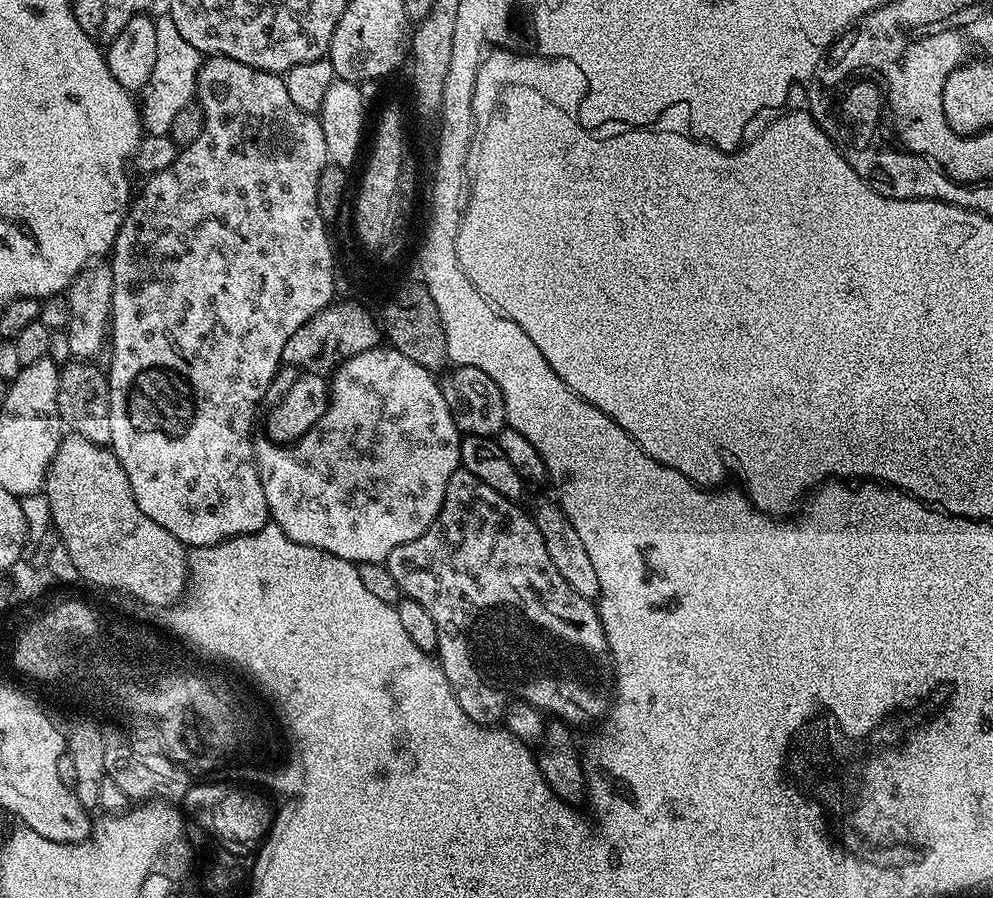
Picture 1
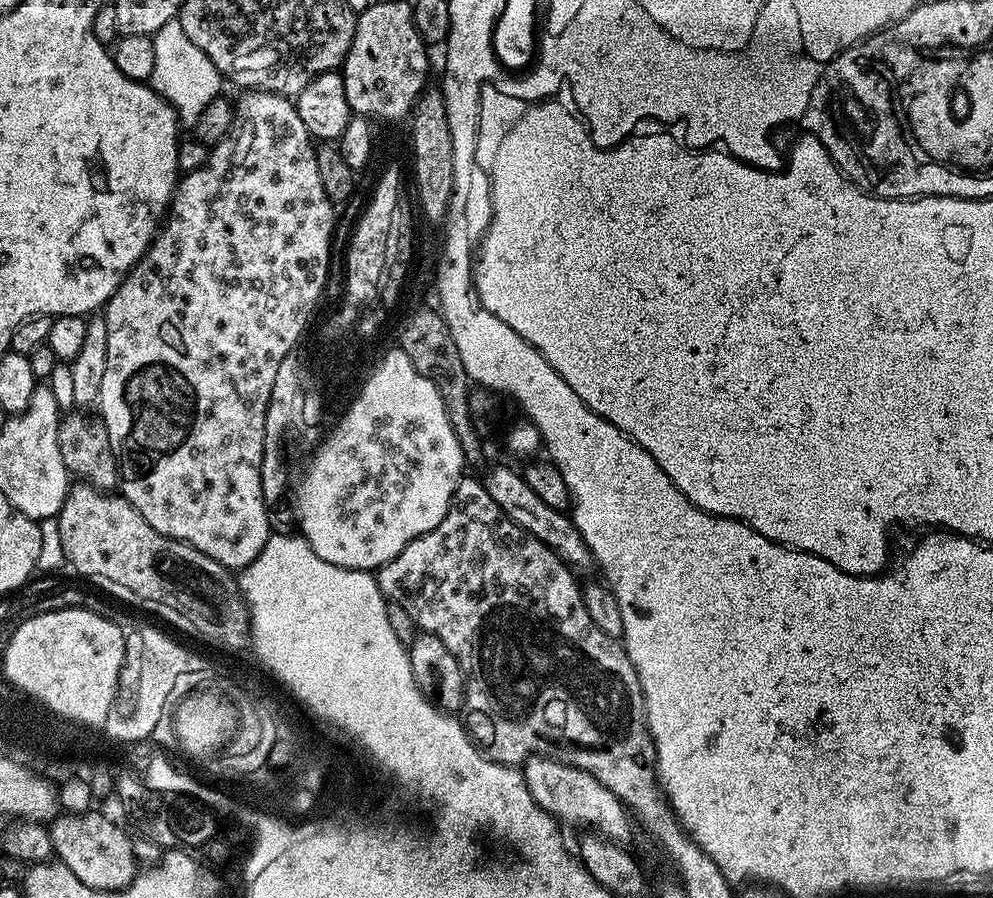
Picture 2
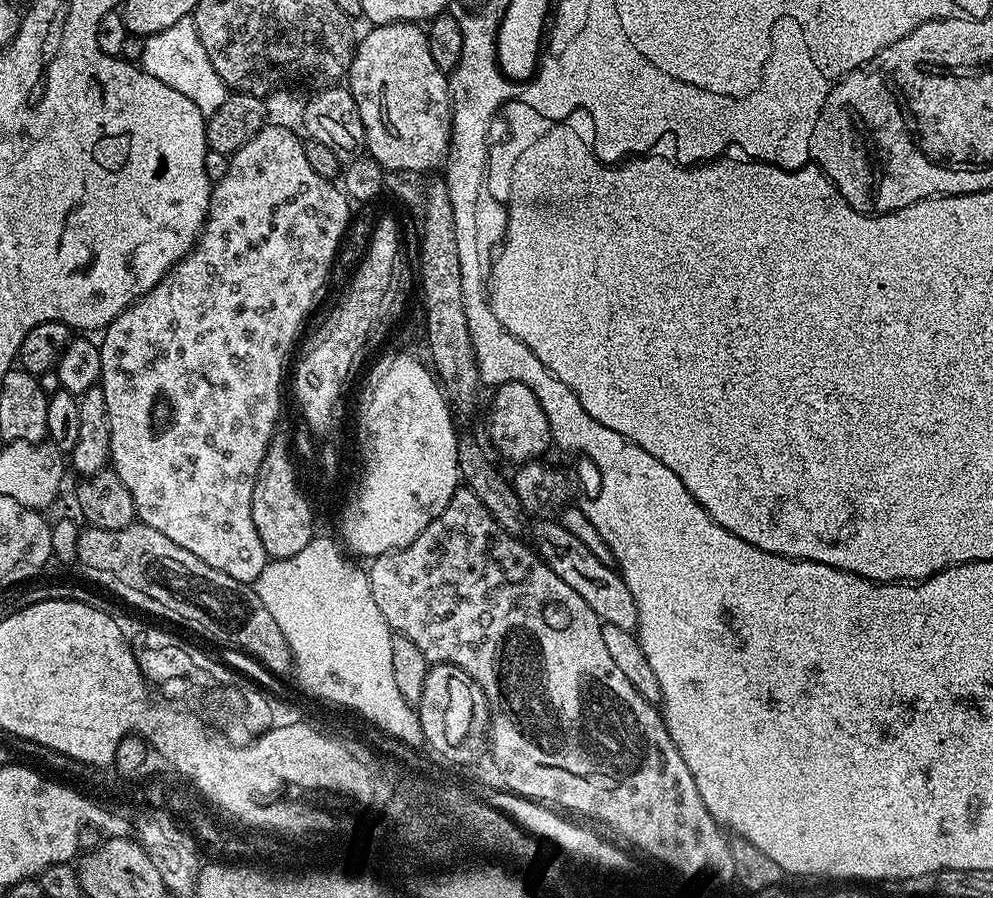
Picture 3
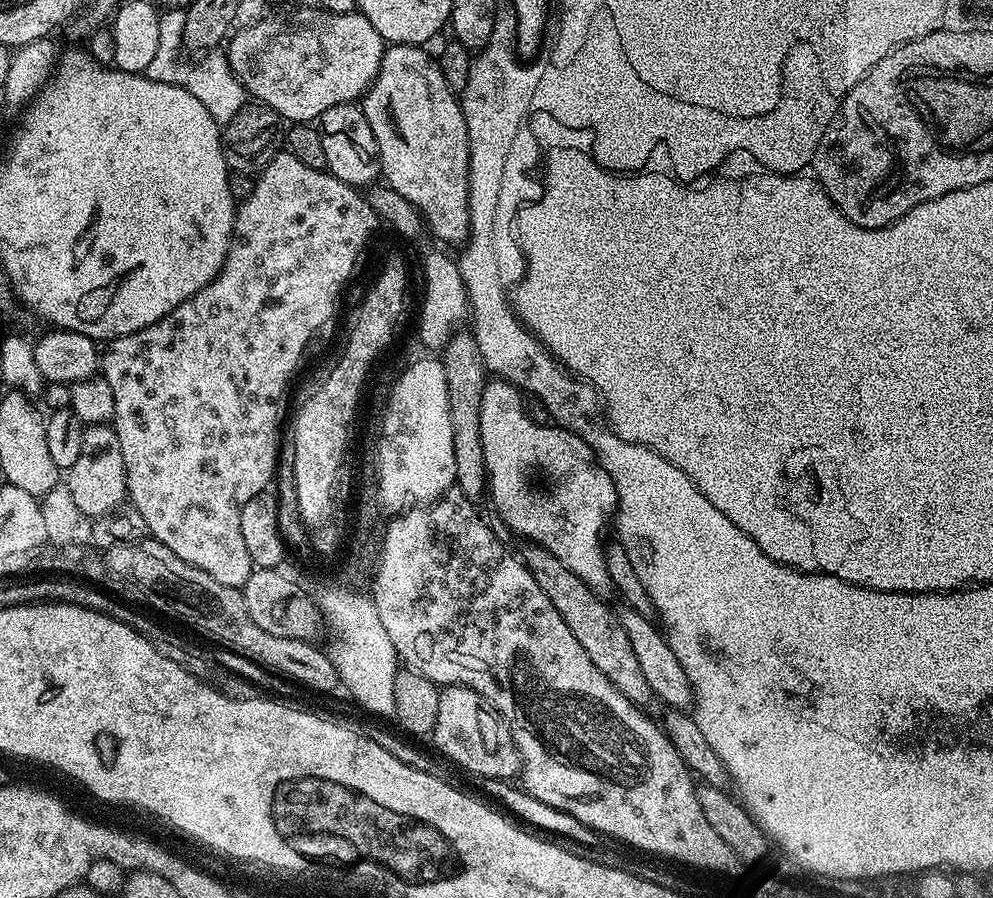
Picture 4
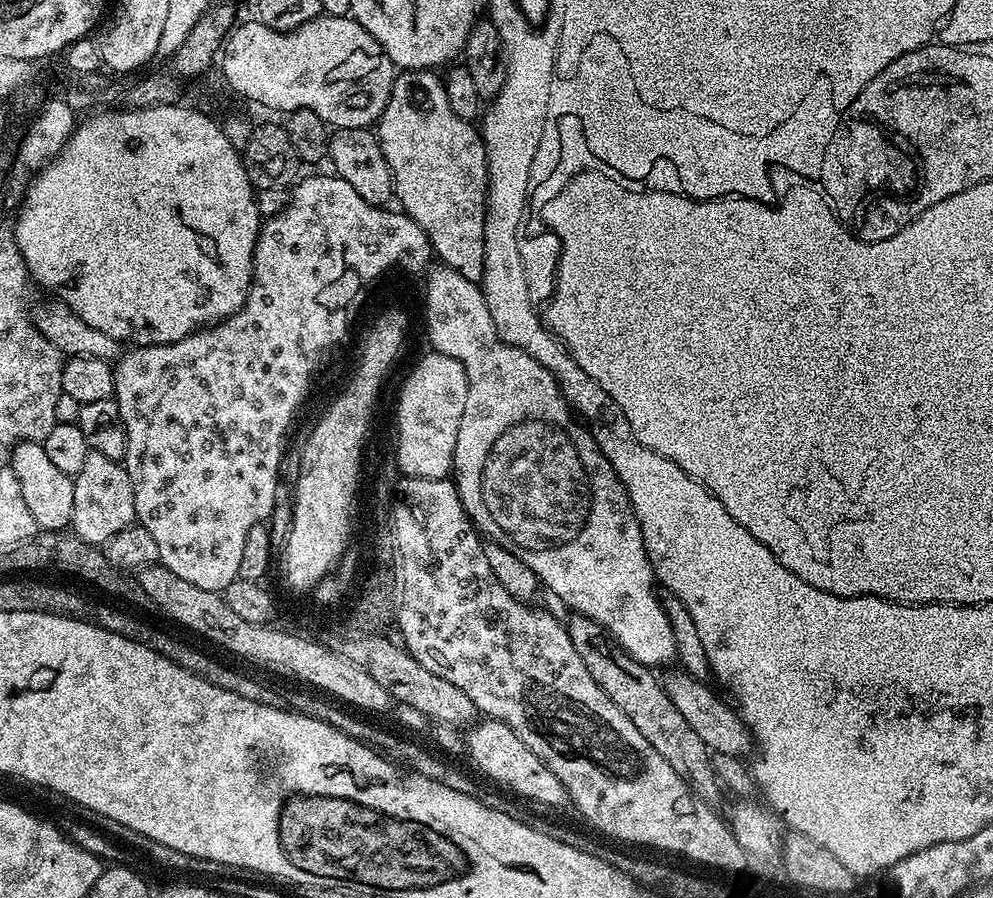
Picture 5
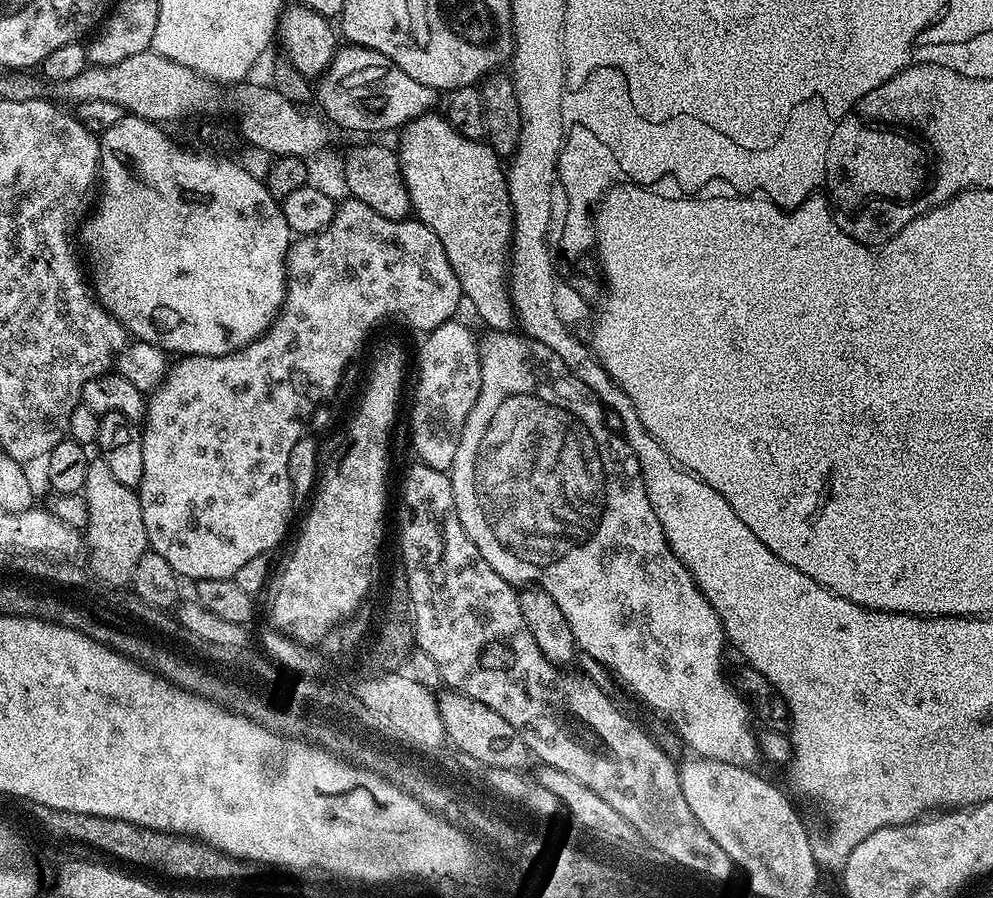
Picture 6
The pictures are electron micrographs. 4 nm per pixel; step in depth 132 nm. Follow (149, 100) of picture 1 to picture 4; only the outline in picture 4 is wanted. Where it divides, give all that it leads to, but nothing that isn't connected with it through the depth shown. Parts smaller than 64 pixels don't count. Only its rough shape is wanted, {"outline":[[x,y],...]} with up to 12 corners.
{"outline":[[184,12],[158,22],[158,54],[146,75],[185,88],[223,126],[246,91],[227,55],[183,64]]}

